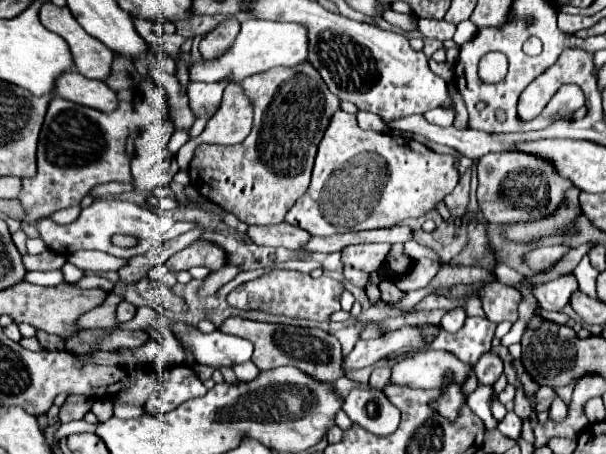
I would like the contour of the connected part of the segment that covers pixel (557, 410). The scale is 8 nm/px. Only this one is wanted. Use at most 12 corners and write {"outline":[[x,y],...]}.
{"outline":[[561,397],[553,399],[549,419],[563,421],[567,413]]}

